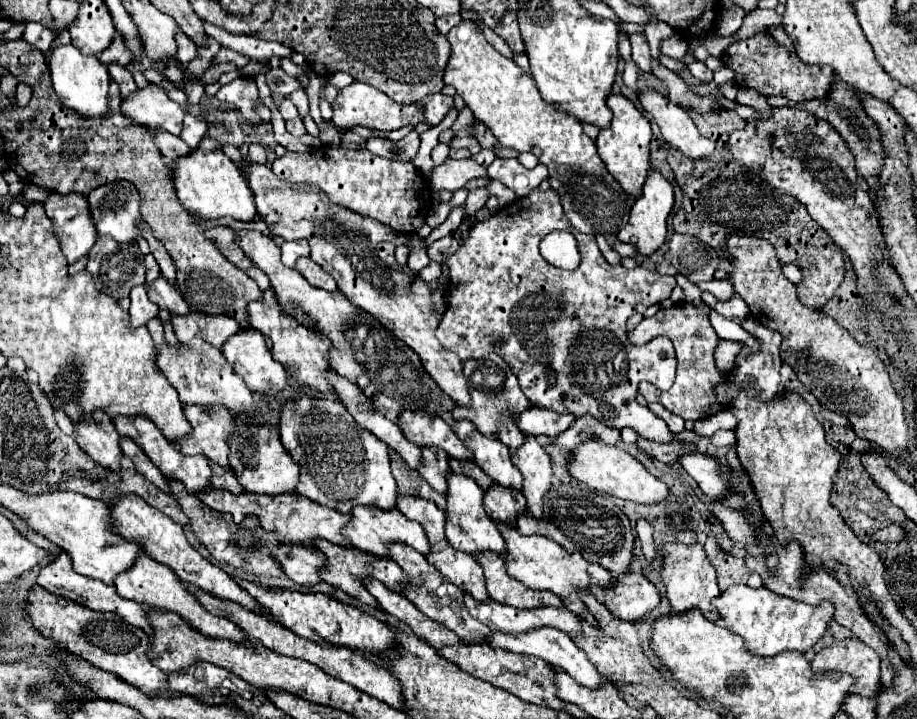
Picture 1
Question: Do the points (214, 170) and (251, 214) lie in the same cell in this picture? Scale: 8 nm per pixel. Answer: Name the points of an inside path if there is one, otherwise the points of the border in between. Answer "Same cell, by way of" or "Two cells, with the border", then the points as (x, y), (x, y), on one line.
Same cell, by way of (225, 197)

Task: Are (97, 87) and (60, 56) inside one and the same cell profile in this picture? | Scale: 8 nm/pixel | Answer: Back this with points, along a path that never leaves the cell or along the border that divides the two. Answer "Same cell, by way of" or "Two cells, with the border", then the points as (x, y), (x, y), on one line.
Same cell, by way of (77, 72)

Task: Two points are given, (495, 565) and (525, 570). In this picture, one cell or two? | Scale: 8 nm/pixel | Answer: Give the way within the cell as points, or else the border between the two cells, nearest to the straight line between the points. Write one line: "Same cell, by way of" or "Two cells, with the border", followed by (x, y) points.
Two cells, with the border (504, 556), (509, 575), (512, 575), (517, 581), (531, 589), (548, 591), (558, 595), (558, 598), (561, 598), (561, 601), (565, 604), (565, 608)

